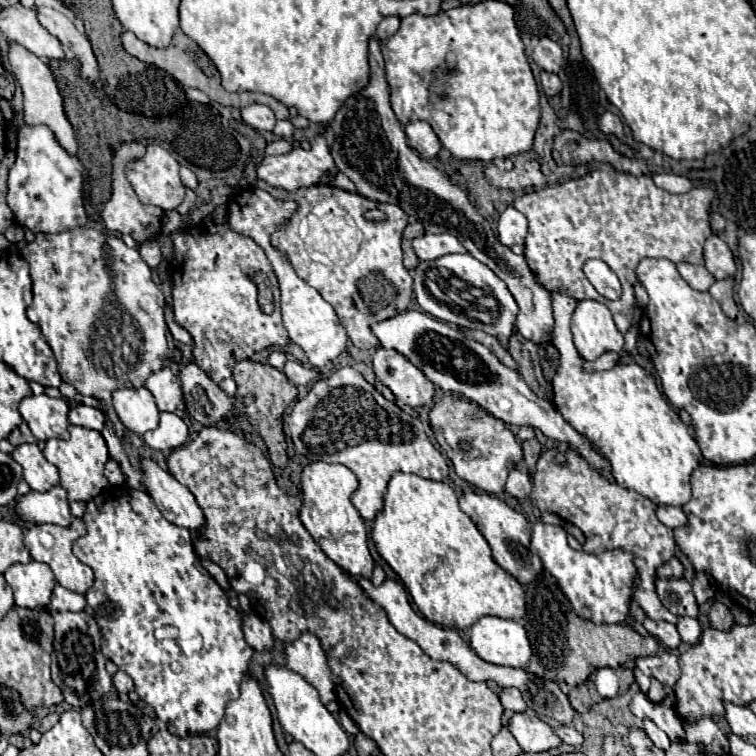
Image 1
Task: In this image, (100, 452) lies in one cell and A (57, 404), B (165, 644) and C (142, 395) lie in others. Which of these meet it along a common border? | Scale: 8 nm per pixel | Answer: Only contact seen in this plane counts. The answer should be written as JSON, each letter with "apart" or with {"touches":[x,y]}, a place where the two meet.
{"A":{"touches":[60,438]},"B":{"touches":[99,494]},"C":"apart"}

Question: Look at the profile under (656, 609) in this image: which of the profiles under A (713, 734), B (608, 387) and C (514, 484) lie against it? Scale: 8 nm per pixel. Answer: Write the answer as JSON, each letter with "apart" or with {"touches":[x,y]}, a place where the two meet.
{"A":"apart","B":{"touches":[637,493]},"C":{"touches":[531,485]}}

